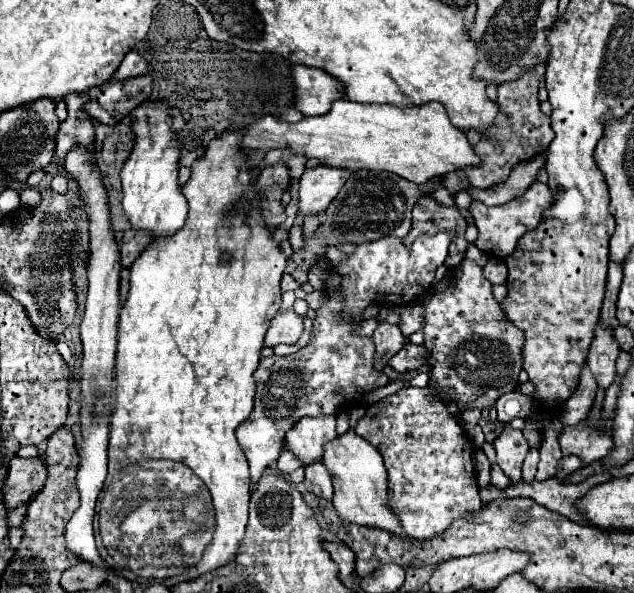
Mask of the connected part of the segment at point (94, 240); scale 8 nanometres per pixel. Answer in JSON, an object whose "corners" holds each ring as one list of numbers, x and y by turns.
{"corners":[[70,150,64,162,66,172,78,182,80,194,86,202,86,214,90,220,90,258,88,258,88,300,86,312,80,326,80,338,84,344,84,360,82,360,82,448,80,468,76,476,78,492,80,492,80,508,74,512,66,526,66,542,68,548,80,556,80,560,90,564,104,564,98,554,92,518,98,494,102,490,108,466,108,428,110,428,110,410,112,410,112,392,114,392,114,358,116,358,116,342,118,342,118,316,120,316,120,248,114,236,114,228,110,222,108,194,100,176,100,168,94,158,94,150,90,150,90,162,86,162,86,154,82,150]]}

